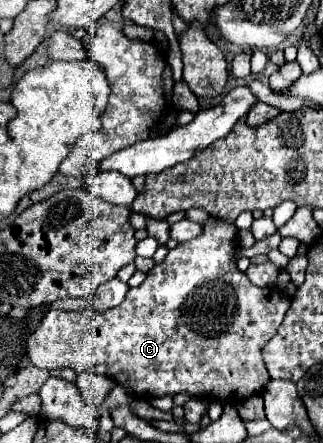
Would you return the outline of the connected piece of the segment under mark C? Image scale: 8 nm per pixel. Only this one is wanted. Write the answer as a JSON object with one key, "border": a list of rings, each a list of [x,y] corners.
{"border":[[[217,218],[207,222],[201,236],[177,244],[169,250],[163,262],[155,264],[147,272],[141,286],[129,288],[119,306],[105,312],[97,312],[93,308],[73,312],[51,308],[37,330],[29,336],[27,356],[37,368],[73,368],[75,372],[89,370],[99,376],[115,378],[119,386],[131,390],[135,398],[143,400],[189,392],[191,396],[221,404],[239,404],[241,400],[263,394],[263,388],[271,378],[261,350],[273,334],[277,334],[277,328],[289,308],[289,300],[279,288],[259,288],[251,284],[233,260],[235,246],[235,224]]]}

